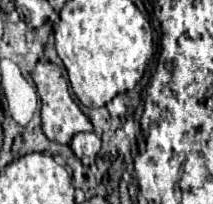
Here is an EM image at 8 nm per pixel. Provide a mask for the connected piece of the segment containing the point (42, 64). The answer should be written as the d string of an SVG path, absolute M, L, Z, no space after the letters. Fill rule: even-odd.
M40 60L32 72L32 80L42 98L42 132L46 134L48 140L58 142L58 144L68 144L74 134L92 130L90 120L84 116L80 106L70 98L68 84L62 76L62 70L56 64L52 64L50 60Z

